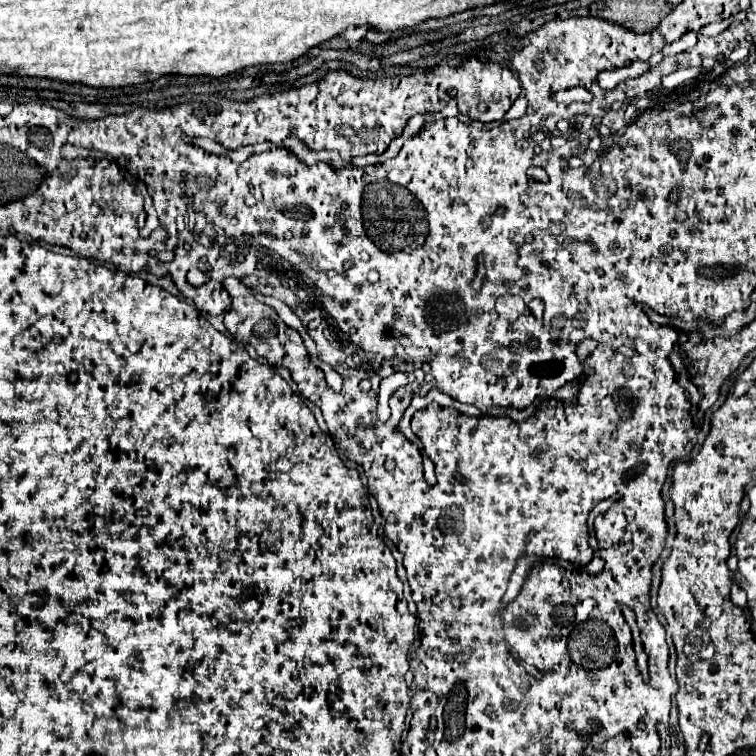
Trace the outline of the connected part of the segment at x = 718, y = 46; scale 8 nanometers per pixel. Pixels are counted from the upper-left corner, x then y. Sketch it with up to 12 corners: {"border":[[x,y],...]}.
{"border":[[730,29],[700,36],[688,50],[688,67],[705,58],[723,57],[733,42]]}

